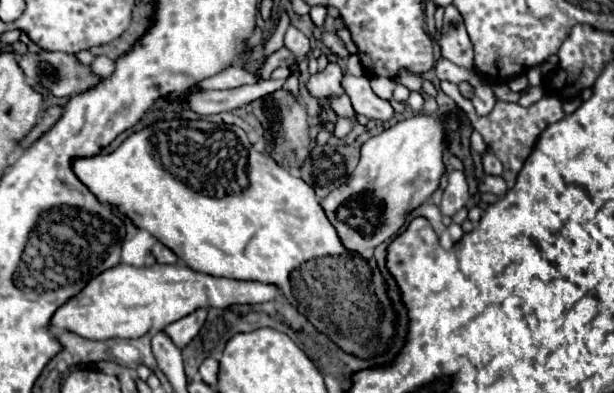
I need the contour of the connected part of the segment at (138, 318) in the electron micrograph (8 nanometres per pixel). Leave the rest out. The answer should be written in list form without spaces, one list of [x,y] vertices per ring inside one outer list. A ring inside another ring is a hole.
[[[180,261],[174,265],[156,263],[152,267],[118,263],[92,277],[78,295],[58,307],[50,319],[50,327],[66,329],[86,339],[136,339],[150,329],[164,329],[168,323],[174,323],[200,307],[224,309],[234,303],[264,303],[276,299],[278,291],[276,285],[260,281],[238,281],[198,273]]]

